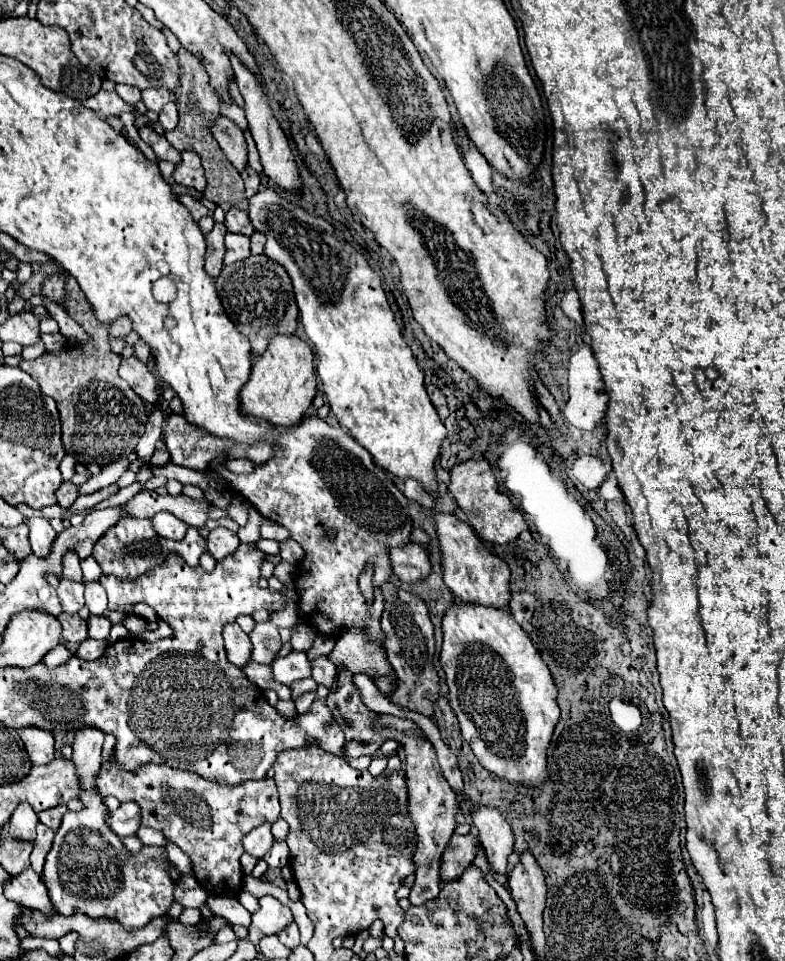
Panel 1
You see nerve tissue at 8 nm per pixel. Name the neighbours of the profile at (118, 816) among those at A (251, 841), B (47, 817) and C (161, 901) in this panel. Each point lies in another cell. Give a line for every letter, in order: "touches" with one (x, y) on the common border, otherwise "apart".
A: apart
B: apart
C: touches (111, 827)

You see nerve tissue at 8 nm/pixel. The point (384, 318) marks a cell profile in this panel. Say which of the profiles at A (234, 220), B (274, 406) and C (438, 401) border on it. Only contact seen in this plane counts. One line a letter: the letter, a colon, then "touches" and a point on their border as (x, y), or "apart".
A: touches (250, 220)
B: touches (314, 363)
C: touches (433, 404)

